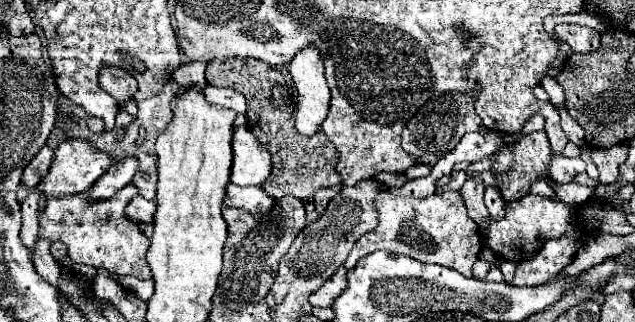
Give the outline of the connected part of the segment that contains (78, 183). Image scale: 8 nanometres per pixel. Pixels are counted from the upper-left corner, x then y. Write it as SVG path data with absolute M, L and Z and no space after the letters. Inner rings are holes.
M73 138L69 142L61 142L61 146L57 146L57 150L53 154L53 162L49 166L49 174L45 176L45 180L41 180L37 184L37 190L45 198L63 198L63 196L87 192L89 186L93 186L93 182L101 174L105 174L105 170L113 164L111 158L113 158L113 154L97 152L87 140L81 140L81 138Z

